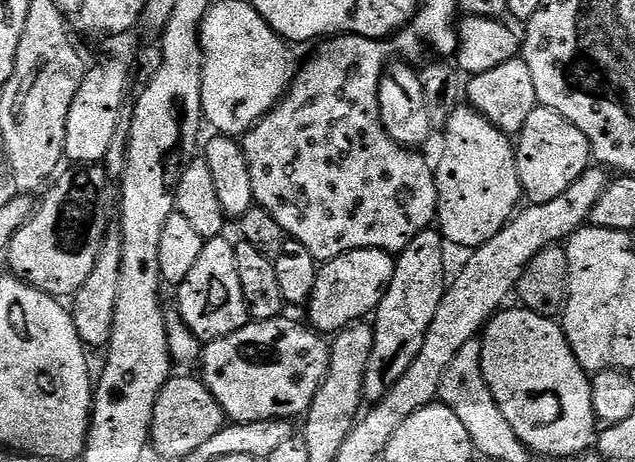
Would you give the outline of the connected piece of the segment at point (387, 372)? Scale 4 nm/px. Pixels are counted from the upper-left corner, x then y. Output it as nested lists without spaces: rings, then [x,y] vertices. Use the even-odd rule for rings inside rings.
[[[437,229],[422,230],[403,250],[397,251],[394,260],[394,275],[388,284],[386,294],[380,300],[377,310],[372,315],[374,343],[372,356],[368,356],[368,372],[364,372],[364,388],[362,397],[367,403],[379,402],[394,387],[396,380],[408,372],[412,360],[420,356],[420,347],[424,344],[424,336],[428,332],[428,324],[432,324],[436,316],[436,308],[440,308],[440,300],[446,295],[448,277],[444,264],[444,239]]]

